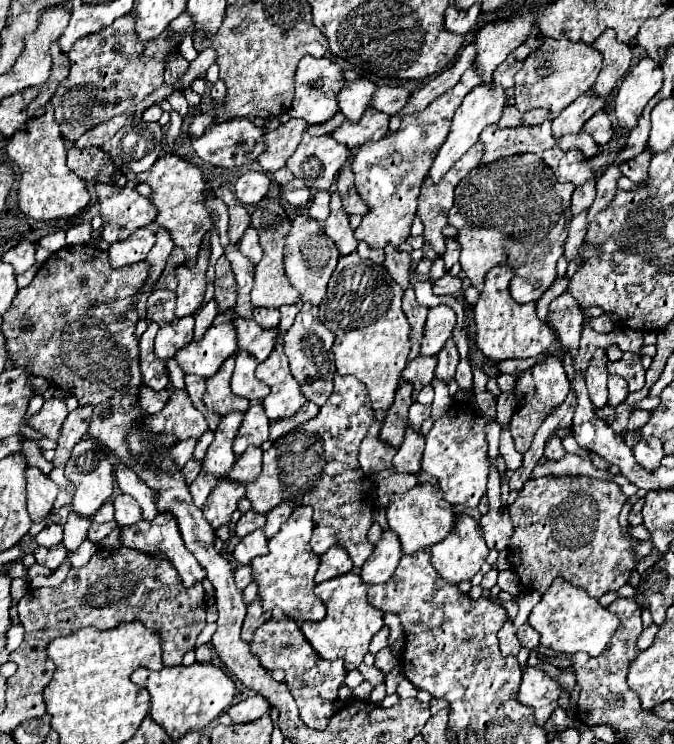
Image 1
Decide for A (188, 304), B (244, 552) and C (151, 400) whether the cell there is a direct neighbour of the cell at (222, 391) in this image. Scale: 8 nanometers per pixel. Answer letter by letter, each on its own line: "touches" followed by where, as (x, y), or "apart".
A: apart
B: apart
C: apart

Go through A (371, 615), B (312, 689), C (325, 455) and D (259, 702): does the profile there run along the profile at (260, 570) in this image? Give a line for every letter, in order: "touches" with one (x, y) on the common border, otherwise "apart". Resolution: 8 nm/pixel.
A: touches (324, 606)
B: touches (293, 619)
C: touches (313, 527)
D: apart

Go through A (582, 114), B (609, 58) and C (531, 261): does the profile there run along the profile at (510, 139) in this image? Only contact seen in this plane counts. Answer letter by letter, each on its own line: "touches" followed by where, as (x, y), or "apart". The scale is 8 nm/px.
A: touches (552, 133)
B: apart
C: touches (512, 155)

